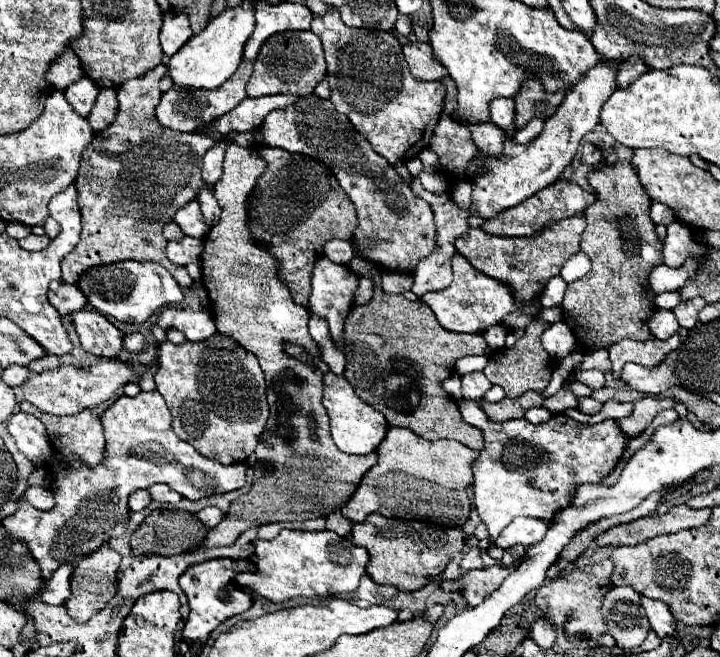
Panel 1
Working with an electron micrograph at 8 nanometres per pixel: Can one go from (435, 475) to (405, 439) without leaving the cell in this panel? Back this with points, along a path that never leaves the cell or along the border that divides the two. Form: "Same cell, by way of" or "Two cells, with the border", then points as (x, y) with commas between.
Same cell, by way of (425, 459)

